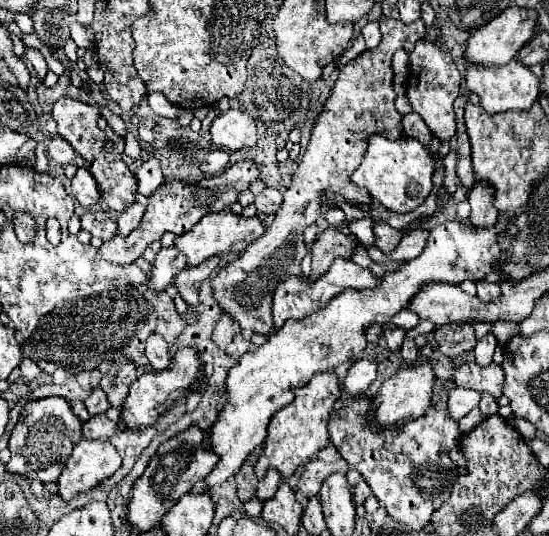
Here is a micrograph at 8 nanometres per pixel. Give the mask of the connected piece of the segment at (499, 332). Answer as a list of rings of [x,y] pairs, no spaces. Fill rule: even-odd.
[[[499,320],[499,322],[493,322],[493,324],[491,324],[491,334],[497,338],[497,342],[499,342],[501,346],[505,346],[511,334],[519,334],[519,328],[517,328],[517,324],[513,324],[513,322],[503,322],[503,320]]]

